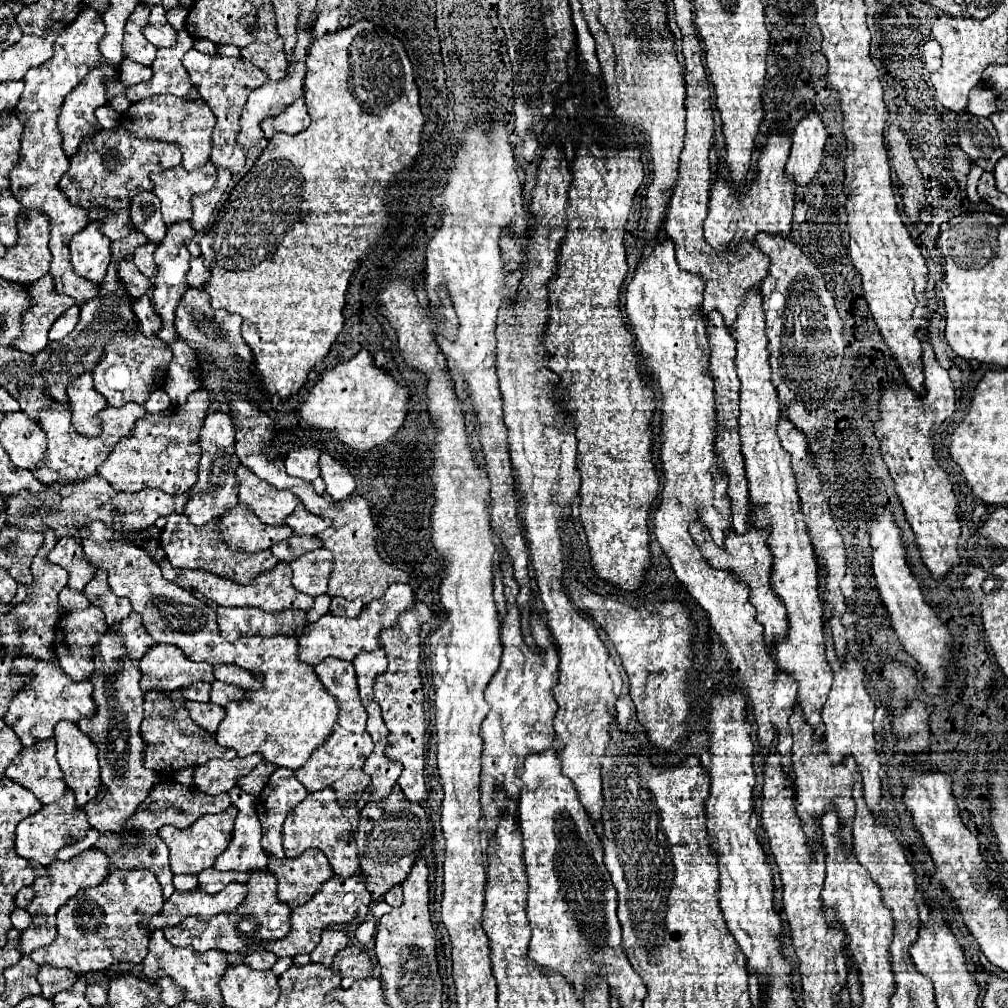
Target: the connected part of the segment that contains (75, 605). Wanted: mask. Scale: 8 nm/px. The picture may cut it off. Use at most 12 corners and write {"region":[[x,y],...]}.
{"region":[[65,587],[60,609],[84,609],[90,605],[83,592]]}

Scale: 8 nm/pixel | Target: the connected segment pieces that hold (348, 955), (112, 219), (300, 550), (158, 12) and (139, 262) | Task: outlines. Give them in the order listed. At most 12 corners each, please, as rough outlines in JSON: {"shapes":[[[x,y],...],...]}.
{"shapes":[[[349,946],[334,955],[342,987],[370,977],[366,951]],[[128,209],[104,215],[88,213],[90,221],[102,223],[102,233],[116,241],[132,229]],[[292,535],[270,547],[280,561],[320,549],[316,535]],[[164,7],[150,11],[144,29],[156,47],[174,47],[178,33],[164,17]],[[158,243],[136,247],[134,263],[142,273],[154,273]]]}

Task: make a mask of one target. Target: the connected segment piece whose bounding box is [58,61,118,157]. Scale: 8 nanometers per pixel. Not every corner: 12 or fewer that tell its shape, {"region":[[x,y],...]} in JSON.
{"region":[[100,61],[62,103],[58,129],[68,157],[106,105],[102,77],[118,65]]}

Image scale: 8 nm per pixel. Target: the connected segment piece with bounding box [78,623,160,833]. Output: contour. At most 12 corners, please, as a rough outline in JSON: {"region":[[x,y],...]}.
{"region":[[118,623],[92,647],[96,711],[78,727],[98,747],[110,793],[90,825],[122,831],[160,775],[142,765],[142,673]]}

